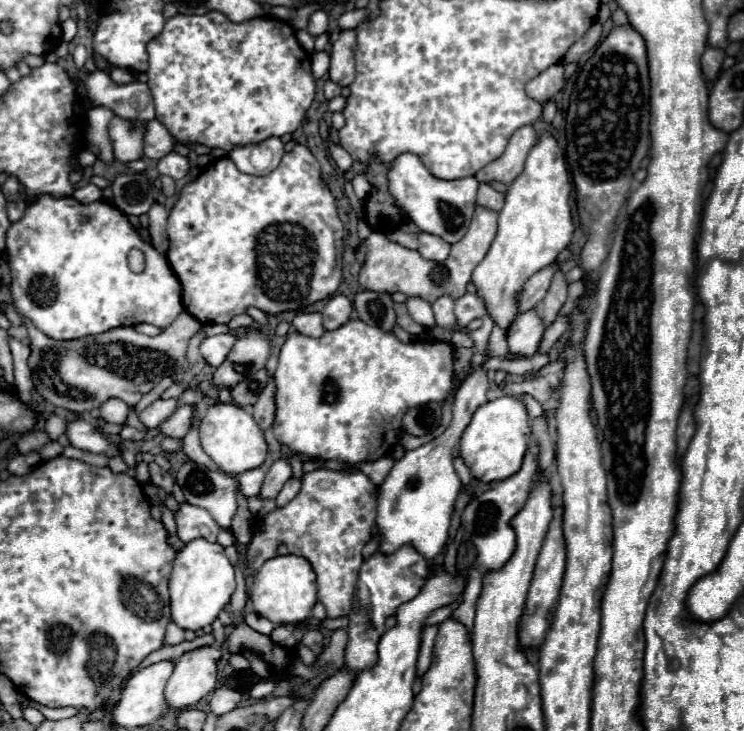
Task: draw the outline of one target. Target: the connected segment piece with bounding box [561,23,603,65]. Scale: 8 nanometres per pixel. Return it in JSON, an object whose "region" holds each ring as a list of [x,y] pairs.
{"region":[[[593,23],[593,25],[591,25],[591,29],[589,29],[581,39],[577,39],[577,41],[569,47],[569,51],[565,53],[565,57],[563,57],[563,61],[561,61],[561,63],[565,63],[565,65],[567,65],[567,63],[575,63],[581,55],[585,55],[585,53],[593,51],[601,39],[603,39],[601,23]]]}

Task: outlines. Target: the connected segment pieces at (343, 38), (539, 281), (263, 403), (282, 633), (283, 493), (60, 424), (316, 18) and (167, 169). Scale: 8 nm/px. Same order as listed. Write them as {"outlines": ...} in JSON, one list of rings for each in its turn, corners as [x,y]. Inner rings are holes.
{"outlines":[[[[341,31],[339,39],[331,47],[331,65],[329,65],[329,79],[341,87],[351,85],[355,77],[355,59],[353,49],[357,45],[355,31]]],[[[557,261],[547,265],[547,267],[543,267],[543,269],[539,269],[533,277],[529,277],[529,281],[523,285],[523,291],[517,297],[519,299],[519,313],[523,313],[525,309],[535,307],[545,297],[555,271],[559,271],[559,263]]],[[[273,381],[261,391],[257,403],[253,405],[253,417],[261,429],[267,429],[273,425],[275,417],[275,405],[273,405]]],[[[277,627],[277,629],[273,629],[271,639],[273,639],[279,647],[283,647],[283,649],[295,649],[295,645],[297,645],[297,639],[295,639],[293,631],[289,631],[287,627]]],[[[289,479],[289,481],[283,485],[283,489],[279,491],[279,495],[275,497],[277,507],[287,505],[287,503],[289,503],[297,493],[299,493],[299,487],[301,487],[301,481],[299,481],[299,479]]],[[[49,415],[45,419],[45,429],[49,433],[49,437],[55,441],[63,431],[65,431],[65,421],[59,415]]],[[[315,11],[311,17],[309,17],[309,25],[307,25],[307,31],[313,35],[313,37],[317,37],[317,35],[321,35],[321,33],[325,33],[327,31],[327,13],[325,11]]],[[[169,153],[163,159],[159,159],[157,169],[161,175],[169,175],[173,179],[183,179],[189,171],[189,161],[187,161],[187,157],[183,157],[179,153]]]]}

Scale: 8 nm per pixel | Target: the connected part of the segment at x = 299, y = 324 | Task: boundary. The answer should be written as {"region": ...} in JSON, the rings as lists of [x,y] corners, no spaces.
{"region":[[[299,313],[293,319],[293,327],[309,337],[321,337],[321,333],[325,333],[321,323],[321,313]]]}

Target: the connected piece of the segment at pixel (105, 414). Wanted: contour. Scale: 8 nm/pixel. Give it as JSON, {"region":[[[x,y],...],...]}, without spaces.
{"region":[[[111,397],[107,399],[101,407],[101,417],[107,421],[107,423],[119,423],[119,425],[125,425],[125,419],[127,419],[127,405],[125,401],[117,399],[117,397]]]}

